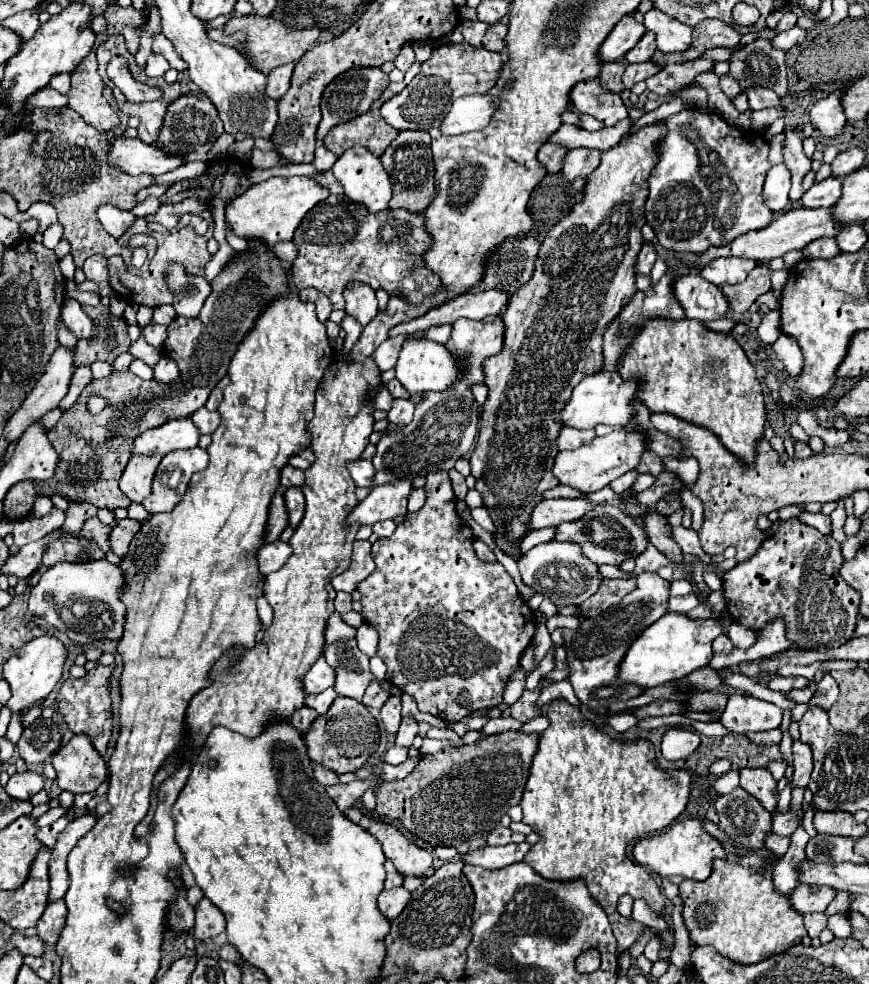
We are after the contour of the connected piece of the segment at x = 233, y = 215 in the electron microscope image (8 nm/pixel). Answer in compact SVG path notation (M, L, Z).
M307 176L293 178L269 178L261 184L251 186L241 196L233 198L225 208L225 218L231 230L243 240L259 240L273 248L277 242L287 242L293 238L295 228L303 220L303 216L323 198L327 198L327 188L321 188L315 180Z

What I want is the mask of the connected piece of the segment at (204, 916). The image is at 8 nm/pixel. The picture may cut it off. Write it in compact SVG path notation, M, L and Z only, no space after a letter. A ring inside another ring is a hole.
M203 898L195 906L193 938L195 940L209 940L209 938L217 938L223 932L225 932L223 912L217 906L213 906L211 902L207 902L207 898Z

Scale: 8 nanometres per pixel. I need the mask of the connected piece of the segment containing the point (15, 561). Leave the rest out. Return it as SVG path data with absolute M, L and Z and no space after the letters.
M45 536L37 542L31 542L27 546L21 546L17 554L9 556L5 560L5 564L1 566L1 574L5 576L15 576L17 580L25 580L29 578L41 564L41 556L43 556L43 546L47 546L47 542L53 536Z

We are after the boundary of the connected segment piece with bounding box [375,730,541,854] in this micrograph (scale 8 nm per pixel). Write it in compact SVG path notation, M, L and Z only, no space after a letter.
M507 730L503 734L485 736L475 744L465 744L461 748L441 750L437 754L427 754L419 760L419 764L413 768L413 772L397 782L385 782L377 788L377 808L375 812L387 818L389 822L397 820L405 826L407 832L411 832L415 838L425 842L427 846L453 846L459 854L479 850L487 844L487 834L499 824L501 816L507 814L511 806L517 806L521 802L521 794L525 790L529 768L537 750L541 734L537 732L521 732L521 730Z

